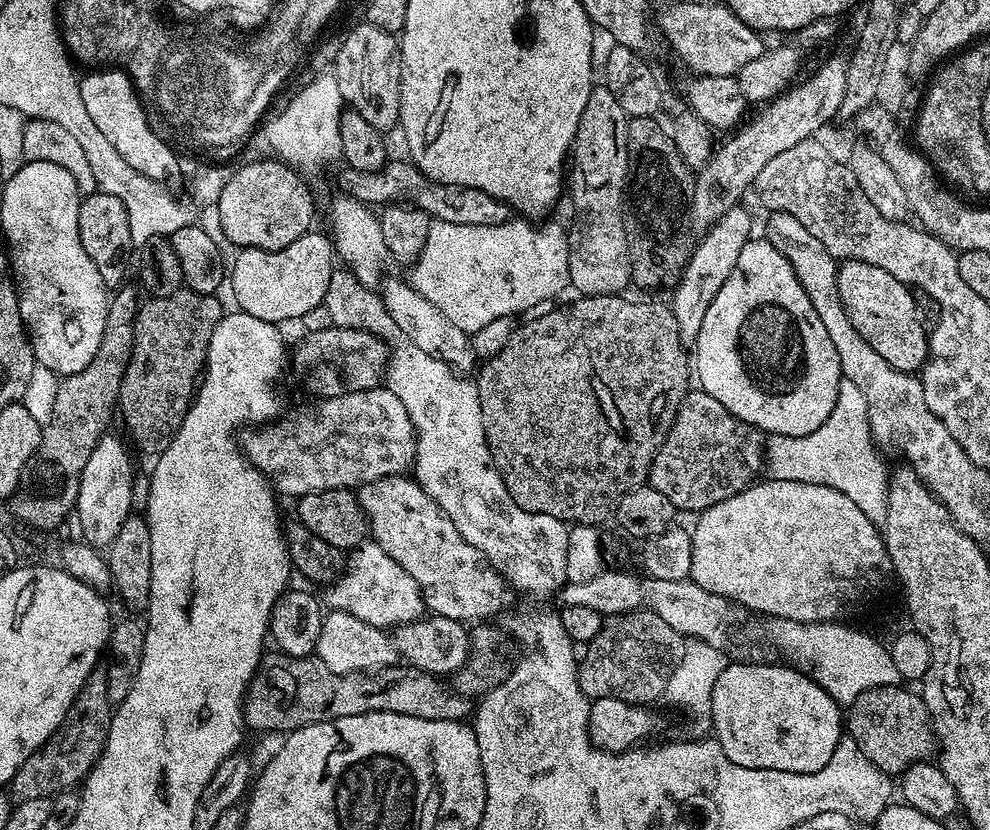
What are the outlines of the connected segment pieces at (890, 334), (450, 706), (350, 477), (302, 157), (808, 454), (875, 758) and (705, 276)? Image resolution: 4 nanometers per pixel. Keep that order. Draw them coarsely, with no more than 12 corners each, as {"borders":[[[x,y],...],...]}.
{"borders":[[[845,260],[836,289],[854,330],[894,370],[927,365],[913,289]],[[265,655],[244,722],[287,734],[371,712],[463,720],[474,704],[407,662],[336,674]],[[388,387],[243,433],[281,497],[407,473],[416,431]],[[320,72],[268,124],[268,144],[297,173],[341,159],[346,105]],[[841,379],[830,418],[768,436],[773,480],[830,486],[886,522],[890,472],[866,398]],[[858,694],[846,732],[892,778],[938,748],[923,699]],[[744,206],[699,237],[671,289],[678,334],[695,345],[702,318],[753,235]]]}

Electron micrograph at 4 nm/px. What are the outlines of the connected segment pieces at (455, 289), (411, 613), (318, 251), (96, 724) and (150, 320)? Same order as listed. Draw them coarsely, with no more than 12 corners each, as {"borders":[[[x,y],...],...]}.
{"borders":[[[528,218],[432,222],[412,288],[469,334],[569,287]],[[374,542],[347,553],[323,603],[392,630],[426,612],[418,582]],[[317,230],[230,260],[235,307],[283,325],[319,309],[334,271]],[[104,672],[14,774],[17,801],[75,789],[100,757],[114,701]],[[221,297],[136,309],[118,412],[149,458],[192,405]]]}

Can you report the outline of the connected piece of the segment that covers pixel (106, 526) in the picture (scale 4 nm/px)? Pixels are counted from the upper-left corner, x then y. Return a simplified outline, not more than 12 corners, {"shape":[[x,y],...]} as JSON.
{"shape":[[105,434],[86,461],[74,520],[84,543],[109,547],[130,513],[134,470]]}

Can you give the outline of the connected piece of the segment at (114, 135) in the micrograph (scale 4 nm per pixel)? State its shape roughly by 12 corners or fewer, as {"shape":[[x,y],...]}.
{"shape":[[100,70],[80,80],[86,111],[110,146],[146,178],[180,172],[144,117],[132,78]]}

